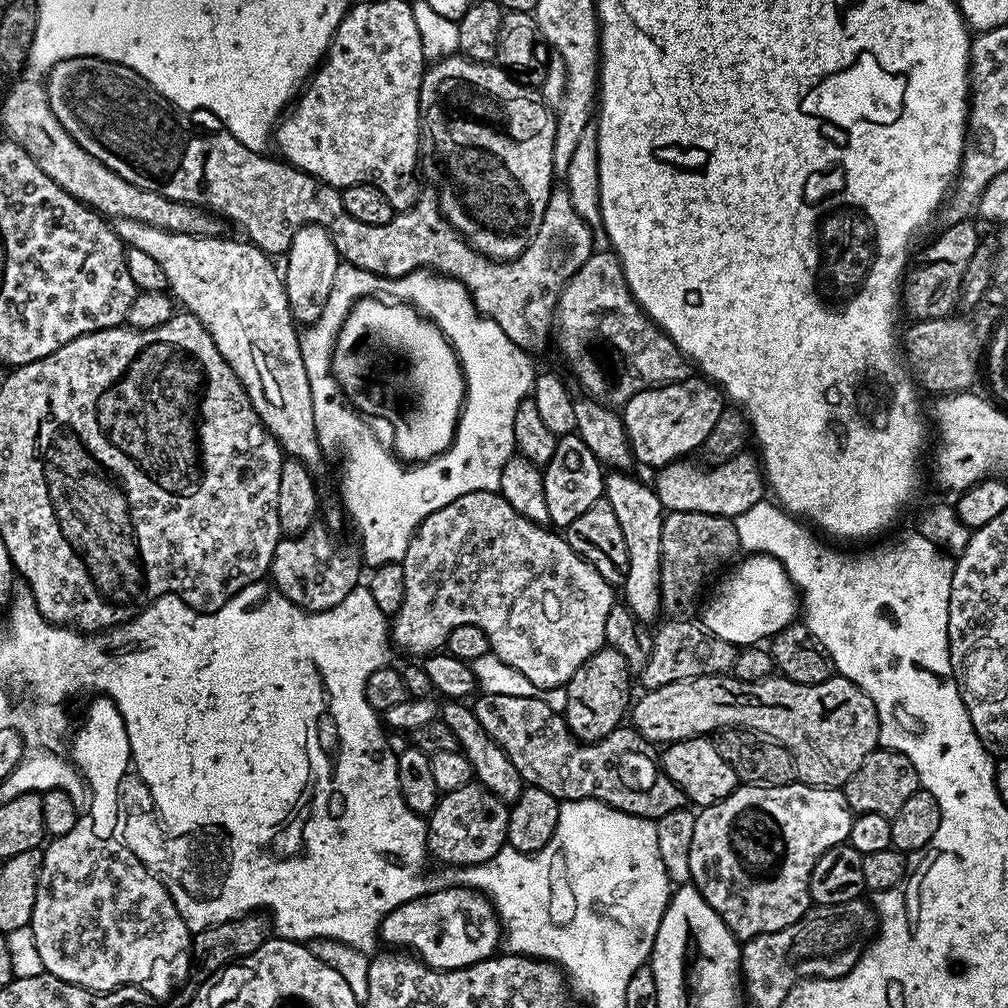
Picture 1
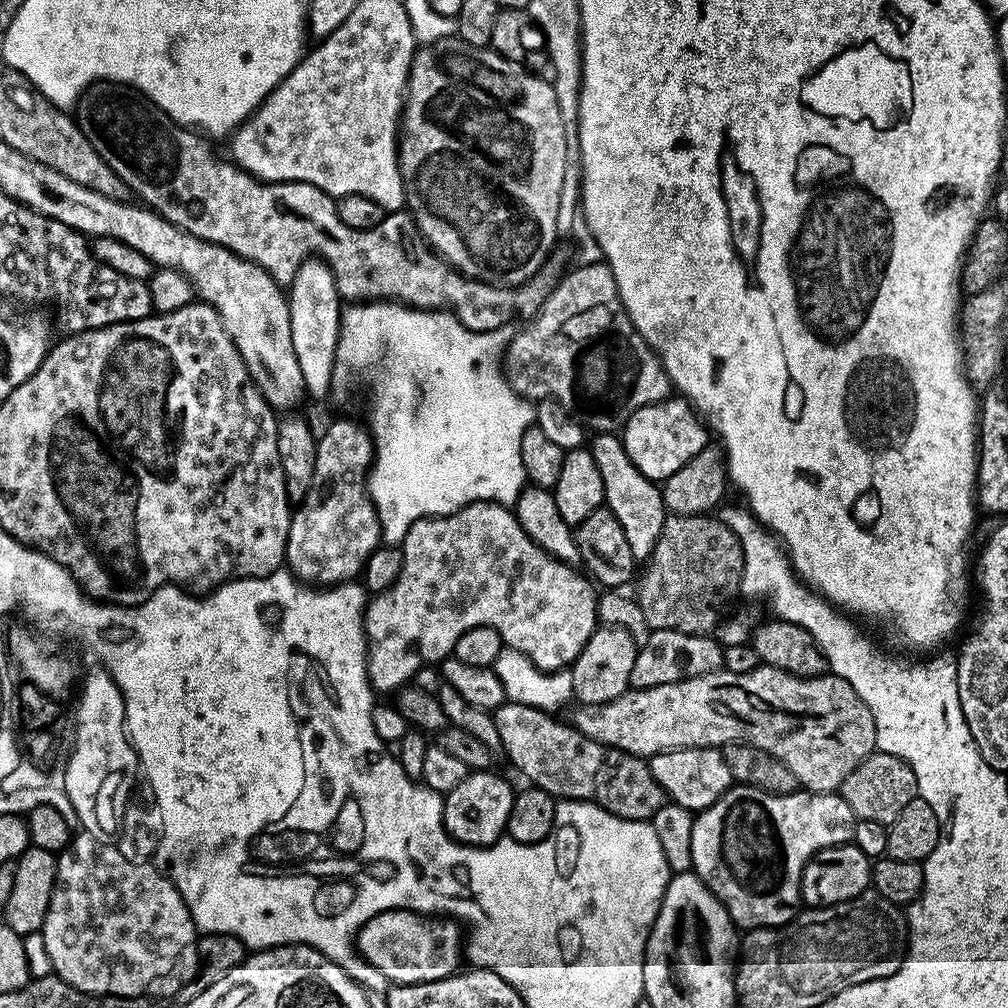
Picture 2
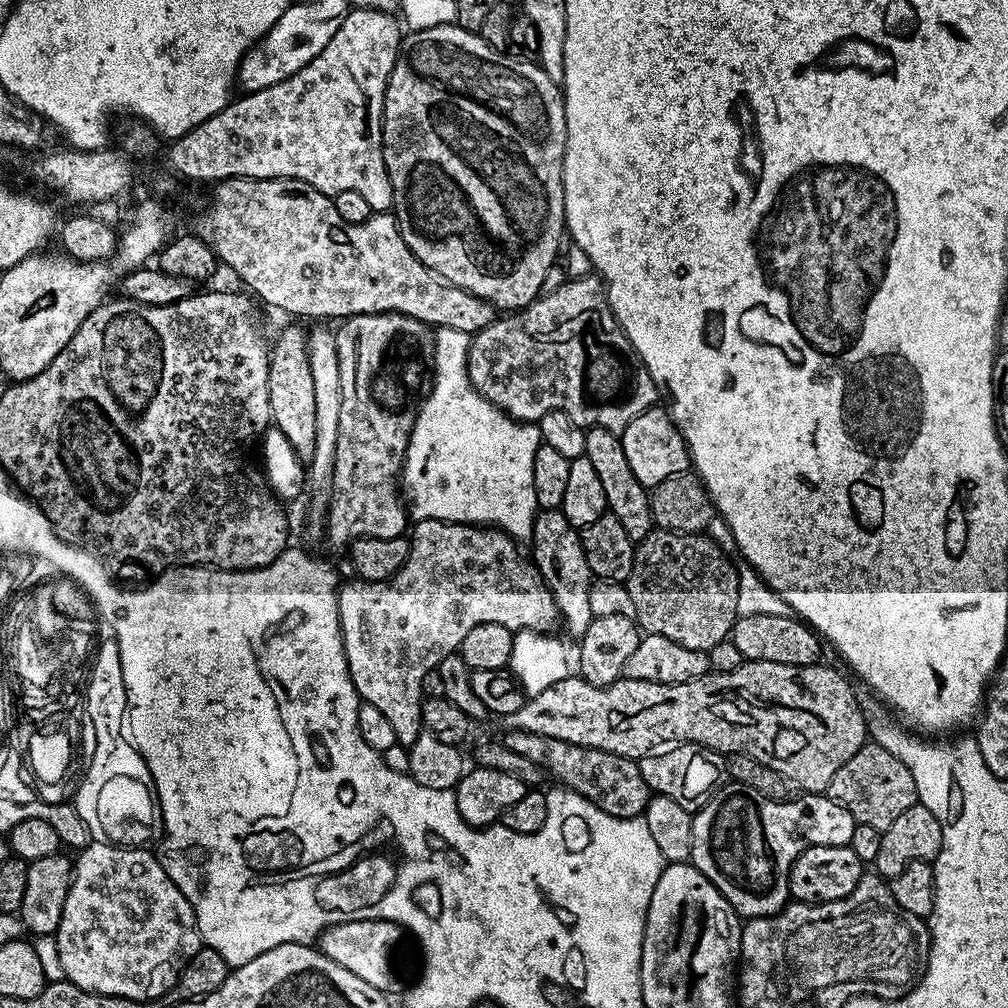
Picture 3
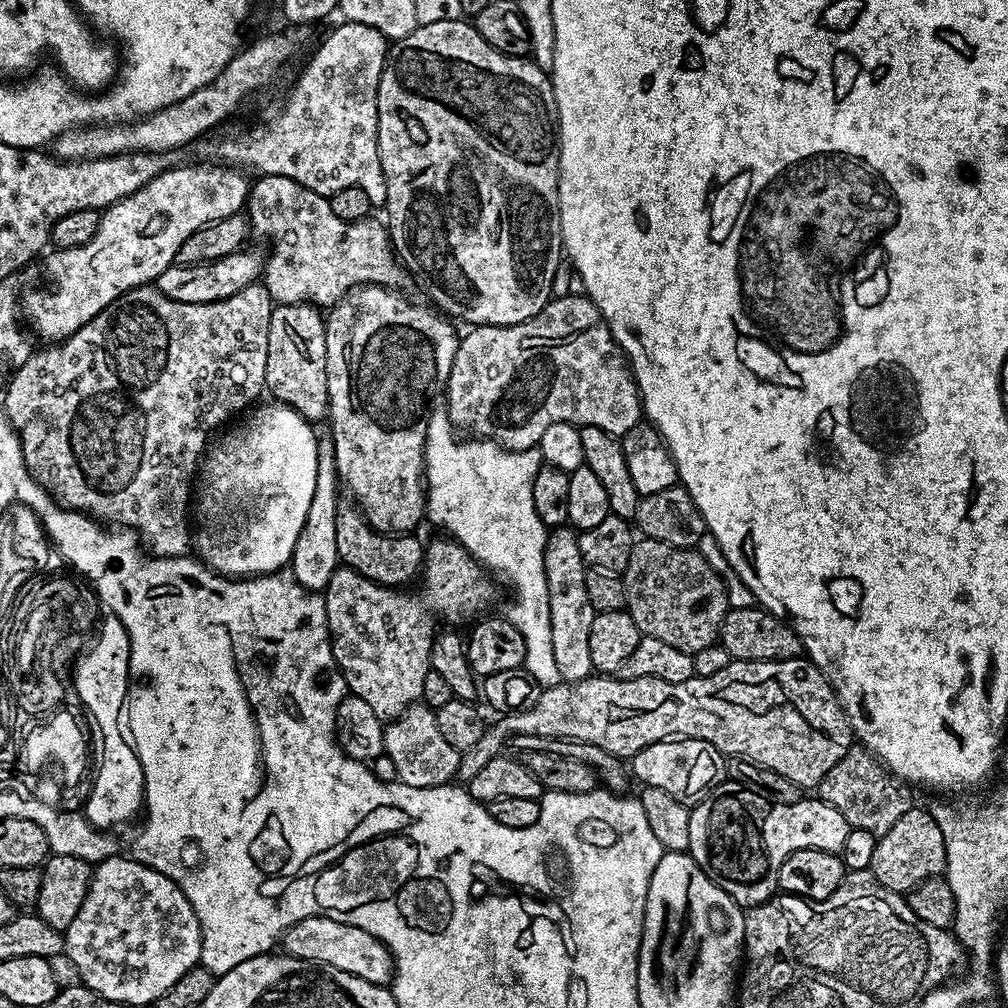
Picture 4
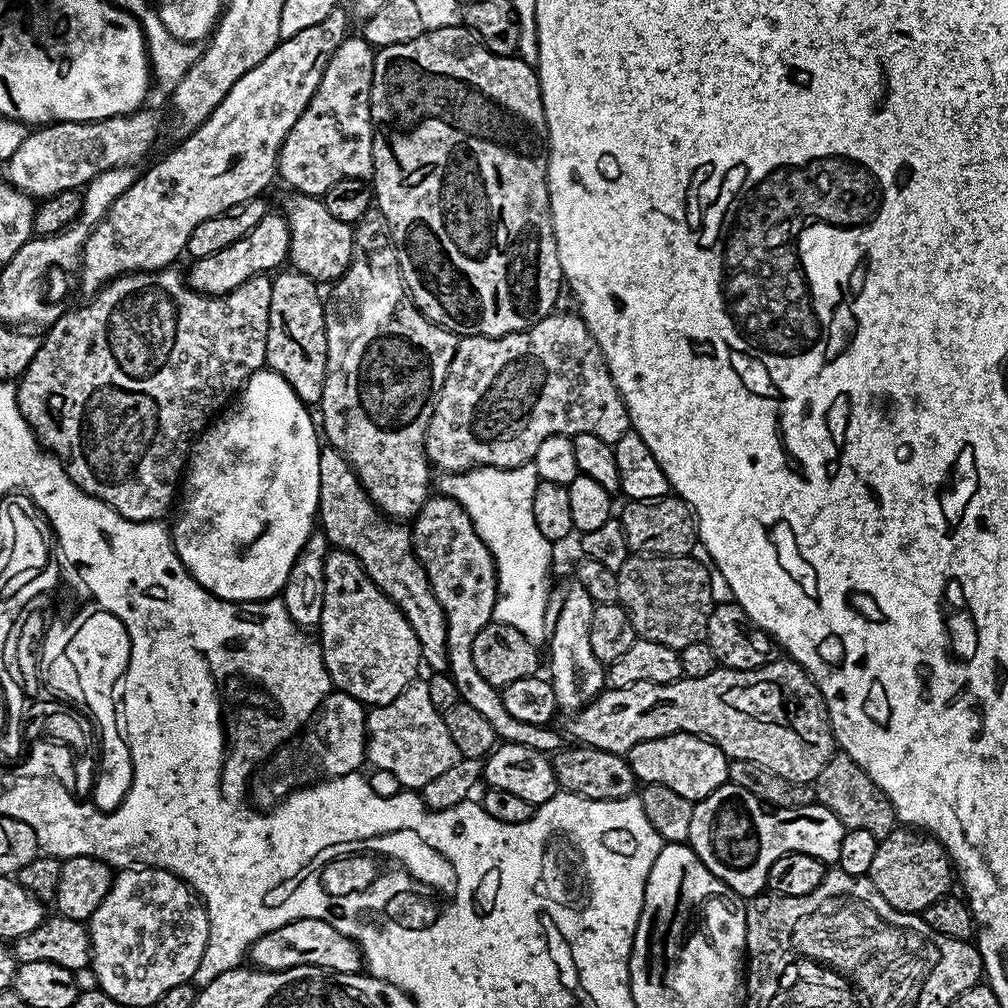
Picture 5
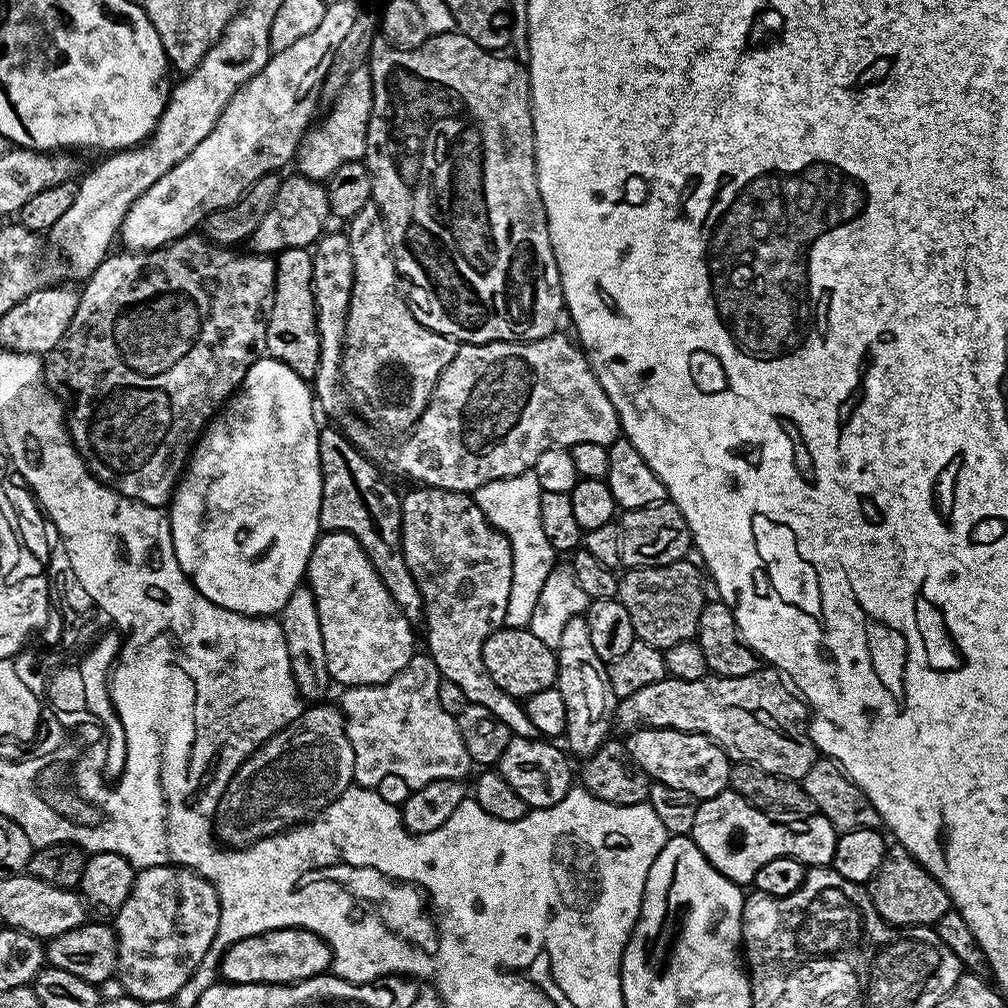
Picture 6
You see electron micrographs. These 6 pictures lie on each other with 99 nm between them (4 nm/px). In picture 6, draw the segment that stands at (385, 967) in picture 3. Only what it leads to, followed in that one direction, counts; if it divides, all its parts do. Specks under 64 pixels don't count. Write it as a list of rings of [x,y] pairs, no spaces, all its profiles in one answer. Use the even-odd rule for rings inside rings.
[[[275,928],[269,932],[263,932],[257,936],[251,936],[250,938],[242,938],[237,944],[232,944],[226,951],[224,951],[223,956],[220,958],[220,975],[223,977],[227,983],[230,984],[294,984],[298,980],[309,980],[315,976],[325,975],[331,969],[332,966],[332,948],[328,945],[325,940],[322,939],[318,934],[314,934],[310,930],[305,928]]]

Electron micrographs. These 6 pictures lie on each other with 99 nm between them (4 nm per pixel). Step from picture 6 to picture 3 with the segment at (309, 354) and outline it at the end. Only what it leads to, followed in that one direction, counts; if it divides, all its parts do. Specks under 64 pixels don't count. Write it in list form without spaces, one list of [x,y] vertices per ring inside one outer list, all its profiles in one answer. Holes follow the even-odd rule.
[[[288,322],[276,336],[268,357],[268,389],[270,390],[270,410],[272,424],[286,438],[301,462],[314,458],[315,415],[314,380],[310,375],[308,357],[308,332],[300,329],[296,322]]]

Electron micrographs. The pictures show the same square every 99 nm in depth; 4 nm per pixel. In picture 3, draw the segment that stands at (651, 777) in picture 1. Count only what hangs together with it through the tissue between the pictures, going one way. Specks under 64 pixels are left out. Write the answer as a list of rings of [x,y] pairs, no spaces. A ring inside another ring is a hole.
[[[509,731],[507,735],[503,737],[502,743],[510,746],[510,750],[530,758],[530,762],[538,762],[538,766],[551,779],[553,776],[563,787],[598,806],[598,810],[618,818],[635,820],[643,817],[650,799],[650,789],[646,786],[646,778],[642,778],[642,770],[637,761],[597,748],[569,746],[565,740],[546,738],[533,732]]]

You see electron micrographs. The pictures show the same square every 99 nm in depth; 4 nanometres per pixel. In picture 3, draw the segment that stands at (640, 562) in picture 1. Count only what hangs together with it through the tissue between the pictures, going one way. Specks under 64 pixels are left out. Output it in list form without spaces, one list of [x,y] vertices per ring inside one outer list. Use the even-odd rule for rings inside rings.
[[[602,428],[587,429],[586,450],[583,456],[594,465],[594,471],[602,481],[608,512],[614,518],[618,518],[618,522],[622,522],[633,542],[644,540],[646,534],[654,527],[650,510],[650,492],[642,486],[642,482],[638,482],[638,478],[634,478],[634,470],[630,470],[630,462],[626,462],[626,450],[622,450],[619,435]]]

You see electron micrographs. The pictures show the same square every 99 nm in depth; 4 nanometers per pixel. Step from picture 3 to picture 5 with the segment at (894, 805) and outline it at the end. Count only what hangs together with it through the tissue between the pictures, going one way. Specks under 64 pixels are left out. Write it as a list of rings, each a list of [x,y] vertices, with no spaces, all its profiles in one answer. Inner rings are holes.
[[[837,751],[830,762],[822,766],[822,774],[818,774],[814,787],[816,803],[826,806],[826,810],[830,810],[830,814],[834,814],[847,830],[870,830],[870,834],[883,838],[898,826],[896,811],[886,794],[876,785],[874,778],[870,778],[870,774],[866,774],[866,770],[862,770],[862,766],[845,752]]]

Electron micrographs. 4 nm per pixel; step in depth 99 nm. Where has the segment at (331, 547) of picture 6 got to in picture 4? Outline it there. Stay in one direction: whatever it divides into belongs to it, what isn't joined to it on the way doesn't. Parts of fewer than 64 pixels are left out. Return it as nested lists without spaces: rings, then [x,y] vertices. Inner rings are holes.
[[[443,539],[427,541],[422,579],[417,592],[385,588],[366,579],[353,568],[337,566],[322,593],[332,653],[340,673],[348,683],[348,692],[367,702],[374,709],[374,714],[378,714],[378,718],[385,722],[398,719],[409,706],[420,700],[422,682],[432,666],[432,641],[436,639],[438,631],[436,620],[445,620],[448,626],[460,626],[456,624],[463,620],[471,621],[471,616],[482,611],[496,596],[497,581],[490,575],[489,569],[474,559],[457,541]]]

